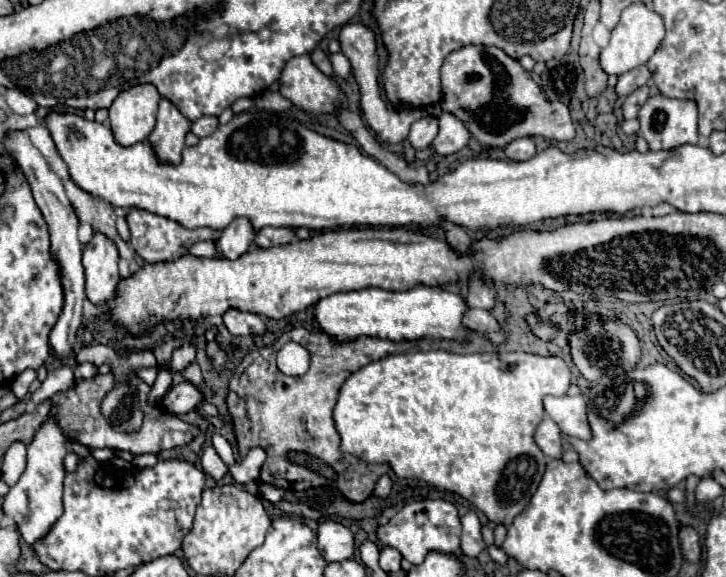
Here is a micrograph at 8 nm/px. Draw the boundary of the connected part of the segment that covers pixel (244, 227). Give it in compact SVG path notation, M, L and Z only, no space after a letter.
M246 218L232 220L228 224L228 228L222 232L220 240L216 242L218 256L230 258L230 260L242 256L254 244L254 236L256 236L256 232L254 232L254 228L250 228L250 220L246 220Z

